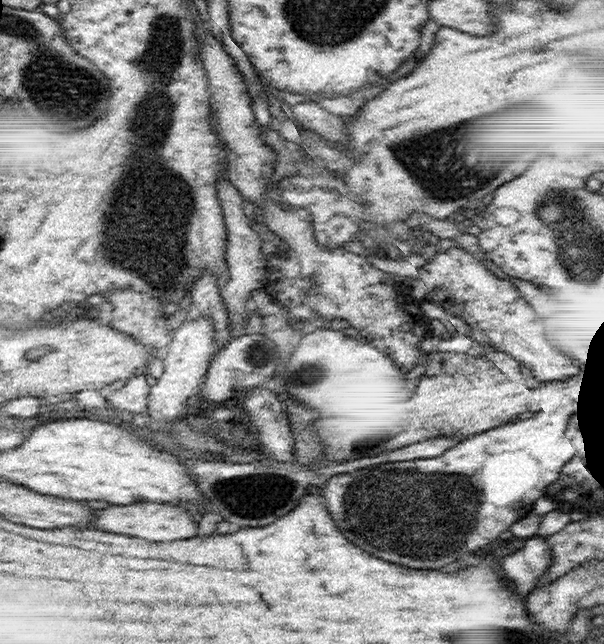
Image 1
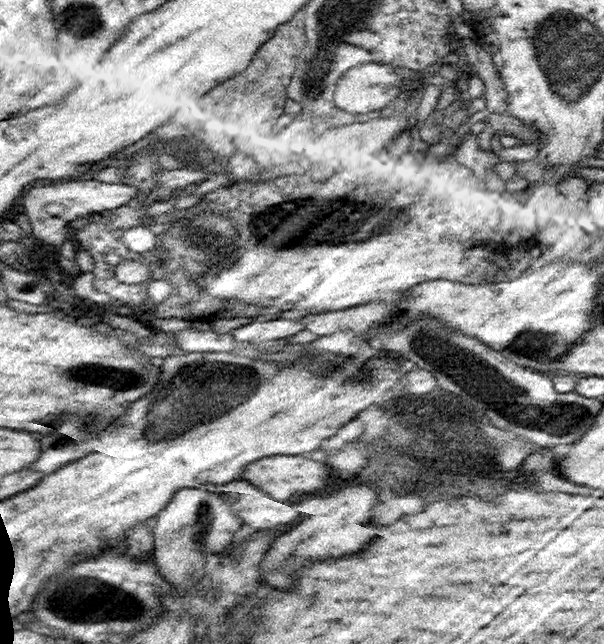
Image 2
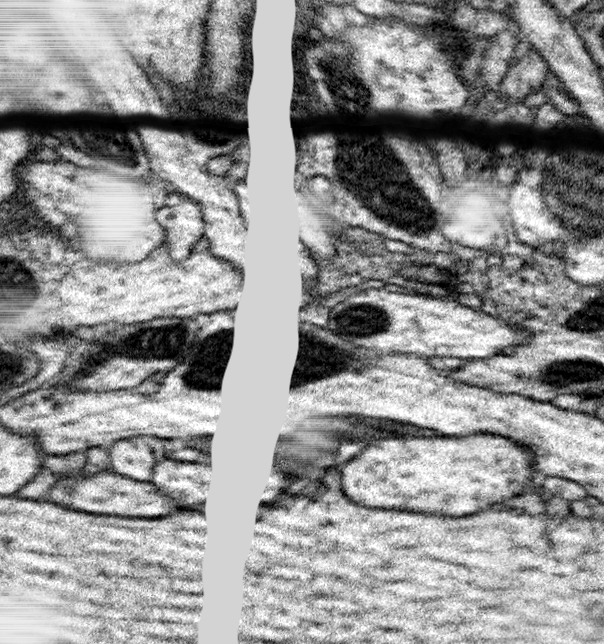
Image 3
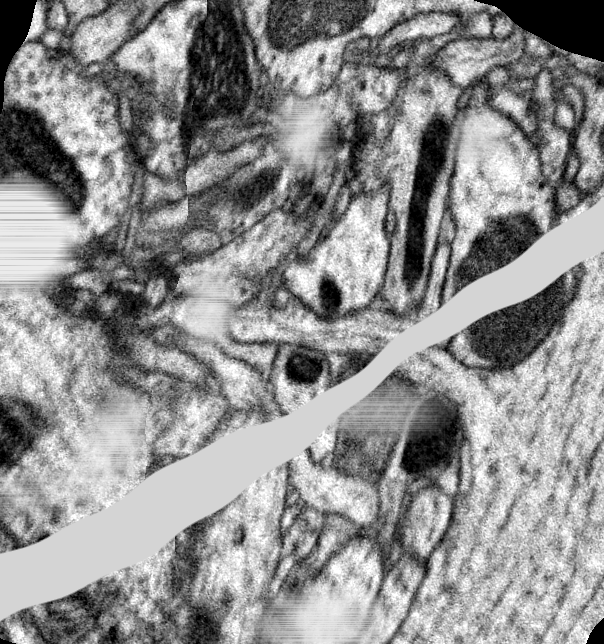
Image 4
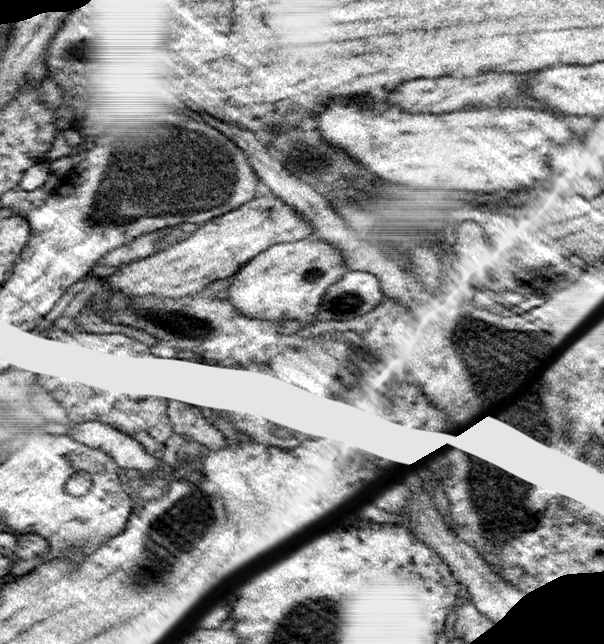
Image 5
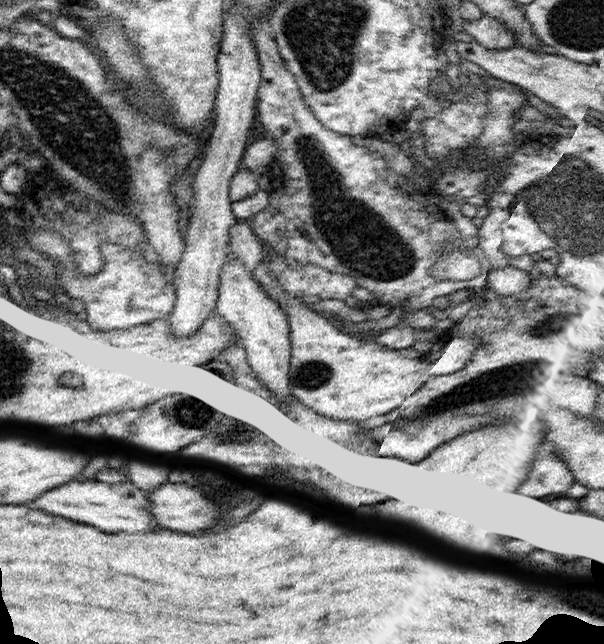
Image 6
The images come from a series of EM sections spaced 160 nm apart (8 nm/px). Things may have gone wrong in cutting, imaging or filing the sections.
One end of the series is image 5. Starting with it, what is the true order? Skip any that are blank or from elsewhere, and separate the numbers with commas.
5, 1, 4, 6, 3, 2

